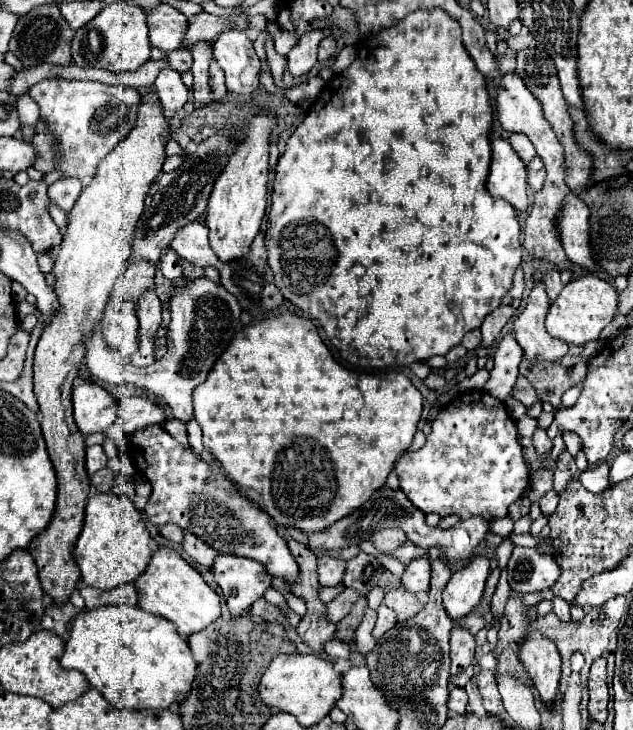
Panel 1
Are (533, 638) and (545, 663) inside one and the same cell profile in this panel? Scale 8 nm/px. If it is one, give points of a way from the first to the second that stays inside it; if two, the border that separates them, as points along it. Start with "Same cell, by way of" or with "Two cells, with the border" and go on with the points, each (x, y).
Same cell, by way of (537, 652)

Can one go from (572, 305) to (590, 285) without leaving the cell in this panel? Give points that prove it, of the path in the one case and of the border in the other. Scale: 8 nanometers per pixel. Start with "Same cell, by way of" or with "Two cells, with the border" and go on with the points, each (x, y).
Same cell, by way of (575, 290)

